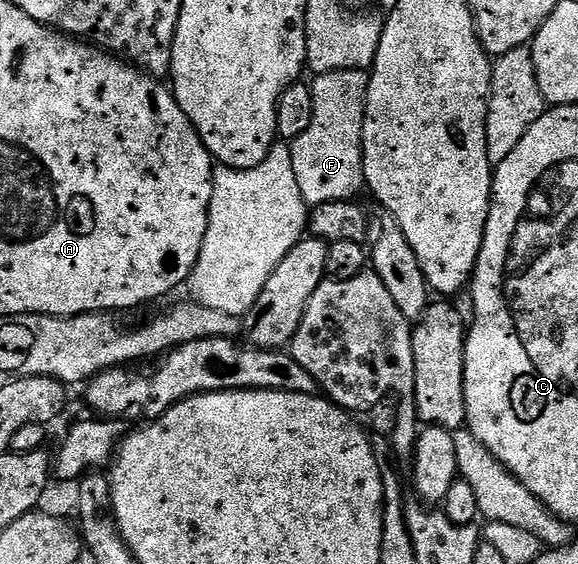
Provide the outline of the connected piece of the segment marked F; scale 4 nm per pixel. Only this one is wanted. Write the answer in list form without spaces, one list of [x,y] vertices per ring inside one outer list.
[[[338,70],[316,76],[311,81],[314,98],[314,118],[306,134],[291,141],[290,147],[294,158],[294,174],[298,177],[298,190],[310,206],[329,204],[330,202],[349,202],[357,199],[356,195],[365,191],[364,183],[364,103],[368,97],[369,73],[364,70]]]

